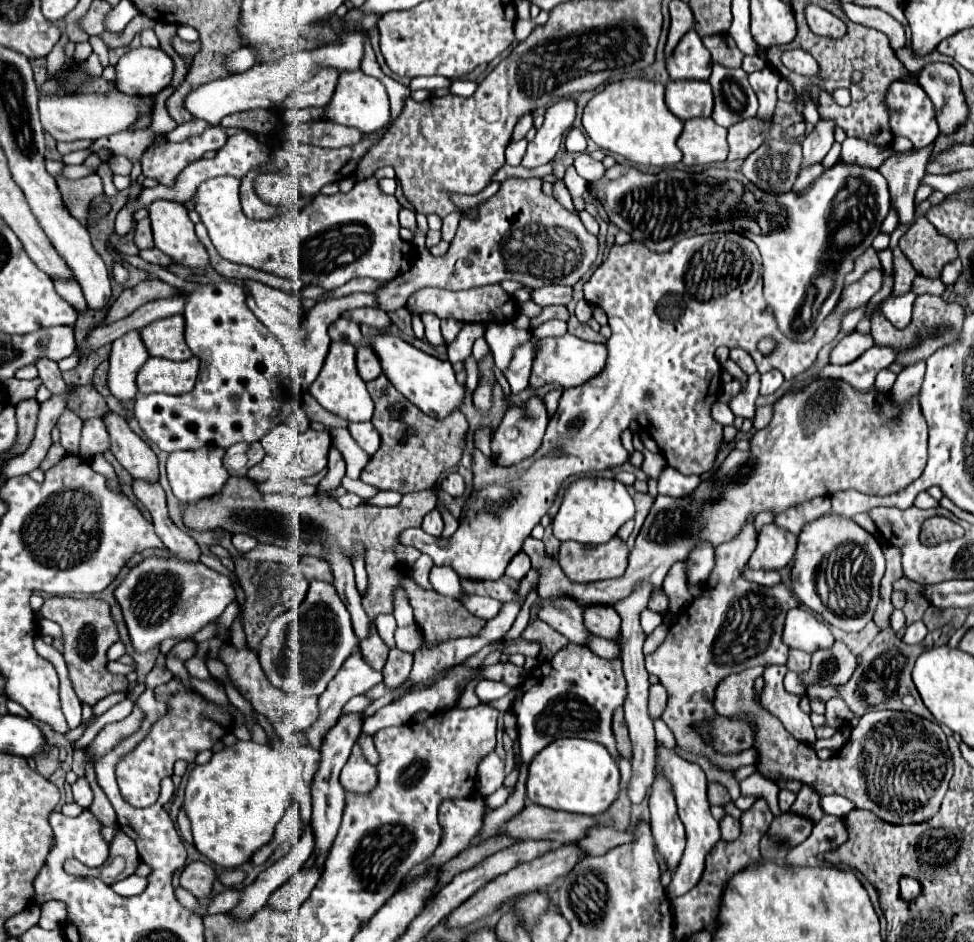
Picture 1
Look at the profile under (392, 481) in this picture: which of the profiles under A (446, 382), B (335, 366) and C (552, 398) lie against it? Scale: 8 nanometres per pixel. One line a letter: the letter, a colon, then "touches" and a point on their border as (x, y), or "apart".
A: touches (413, 403)
B: touches (371, 400)
C: apart

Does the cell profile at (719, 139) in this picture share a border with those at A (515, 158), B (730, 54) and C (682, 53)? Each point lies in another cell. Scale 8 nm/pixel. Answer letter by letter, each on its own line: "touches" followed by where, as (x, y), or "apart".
A: apart
B: apart
C: apart

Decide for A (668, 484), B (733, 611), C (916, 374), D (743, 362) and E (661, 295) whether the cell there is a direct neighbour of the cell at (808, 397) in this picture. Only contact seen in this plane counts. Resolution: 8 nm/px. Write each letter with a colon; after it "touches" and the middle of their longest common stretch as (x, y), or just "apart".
A: touches (688, 496)
B: touches (738, 530)
C: touches (900, 402)
D: apart
E: touches (524, 542)

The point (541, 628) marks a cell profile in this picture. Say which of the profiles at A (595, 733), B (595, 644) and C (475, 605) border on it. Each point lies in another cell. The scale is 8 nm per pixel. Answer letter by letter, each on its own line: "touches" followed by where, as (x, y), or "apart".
A: touches (554, 655)
B: apart
C: apart

